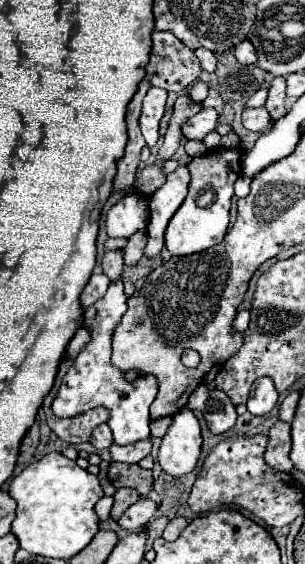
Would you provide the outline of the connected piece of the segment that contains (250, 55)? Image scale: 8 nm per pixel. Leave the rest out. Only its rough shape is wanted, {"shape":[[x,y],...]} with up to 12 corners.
{"shape":[[248,39],[234,47],[242,65],[256,63],[256,51]]}

